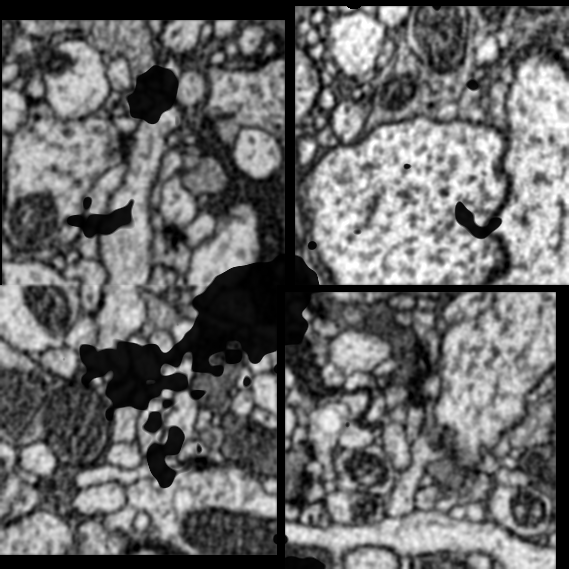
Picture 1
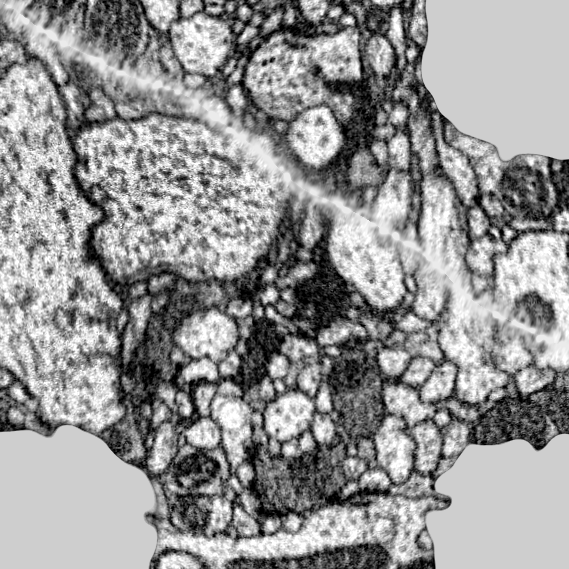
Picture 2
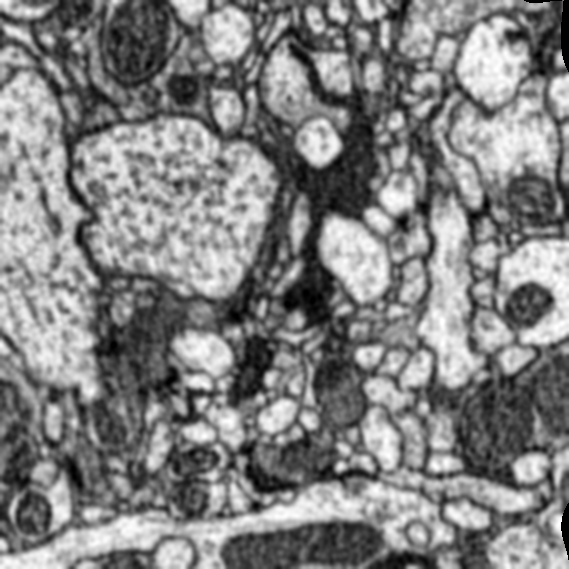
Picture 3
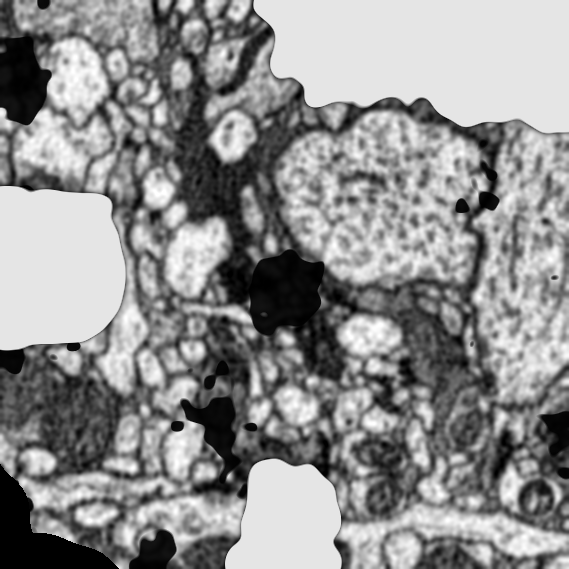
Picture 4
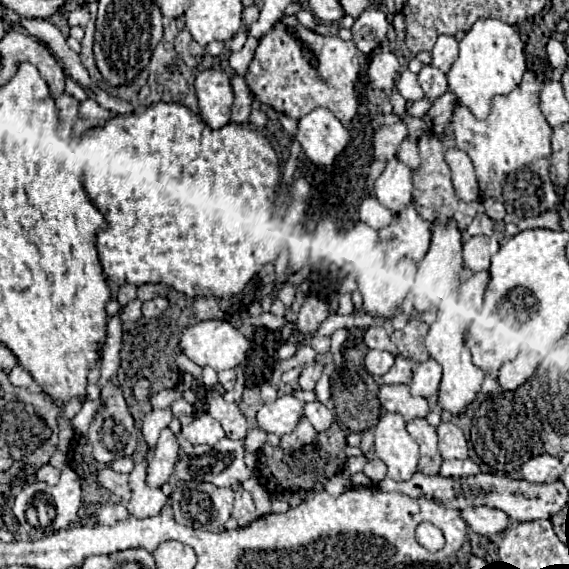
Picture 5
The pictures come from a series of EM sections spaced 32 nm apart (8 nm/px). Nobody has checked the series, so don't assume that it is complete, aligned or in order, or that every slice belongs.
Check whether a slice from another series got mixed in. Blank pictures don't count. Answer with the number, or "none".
none

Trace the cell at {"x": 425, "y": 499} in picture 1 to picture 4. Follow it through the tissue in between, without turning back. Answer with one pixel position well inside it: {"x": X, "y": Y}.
{"x": 458, "y": 475}

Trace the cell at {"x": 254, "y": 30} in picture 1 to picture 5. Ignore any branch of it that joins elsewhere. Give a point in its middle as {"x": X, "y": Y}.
{"x": 324, "y": 5}

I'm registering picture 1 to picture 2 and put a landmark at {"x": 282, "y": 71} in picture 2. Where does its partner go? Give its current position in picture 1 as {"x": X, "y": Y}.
{"x": 278, "y": 94}

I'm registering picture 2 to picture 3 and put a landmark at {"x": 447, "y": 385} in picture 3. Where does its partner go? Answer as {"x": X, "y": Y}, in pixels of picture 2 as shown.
{"x": 466, "y": 399}

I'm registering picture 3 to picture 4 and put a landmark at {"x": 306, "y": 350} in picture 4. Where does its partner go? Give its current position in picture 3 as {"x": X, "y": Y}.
{"x": 264, "y": 371}

